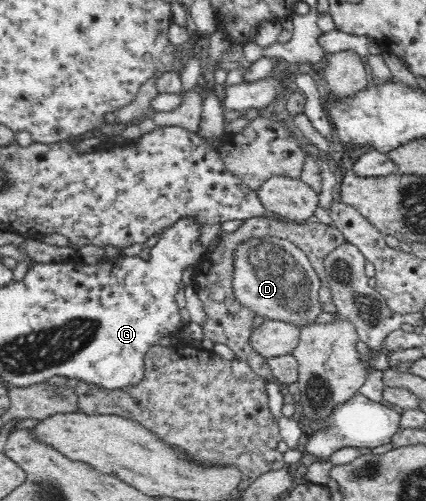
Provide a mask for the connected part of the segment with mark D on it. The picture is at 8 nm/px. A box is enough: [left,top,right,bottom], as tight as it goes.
[233,236,321,329]

